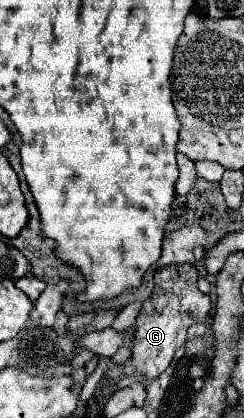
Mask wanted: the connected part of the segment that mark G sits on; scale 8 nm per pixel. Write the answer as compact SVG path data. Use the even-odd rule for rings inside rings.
M169 264L155 272L155 290L143 302L135 324L135 346L131 364L137 374L143 374L147 382L155 380L167 370L177 348L187 340L187 328L205 322L211 316L211 298L197 288L197 268L193 264Z

